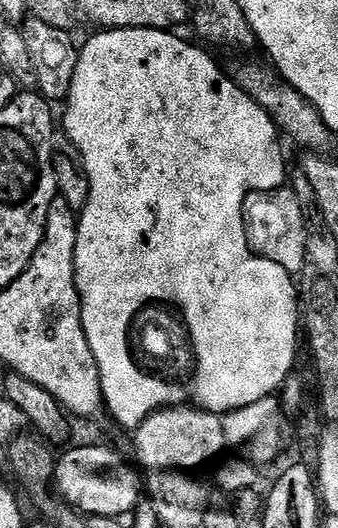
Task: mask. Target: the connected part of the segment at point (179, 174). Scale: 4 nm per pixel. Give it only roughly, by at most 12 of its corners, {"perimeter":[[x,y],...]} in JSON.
{"perimeter":[[163,28],[79,49],[80,317],[107,415],[140,376],[128,316],[178,297],[191,403],[275,397],[293,273],[248,247],[276,121]]}

